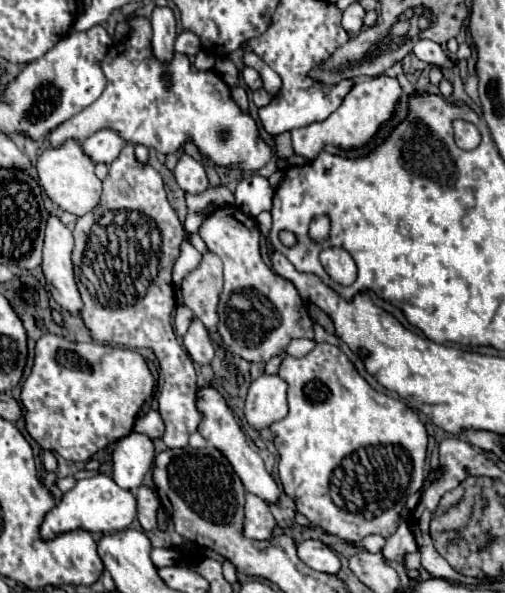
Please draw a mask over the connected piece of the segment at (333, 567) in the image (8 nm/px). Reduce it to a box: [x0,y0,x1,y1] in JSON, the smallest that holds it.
[298,541,340,573]

